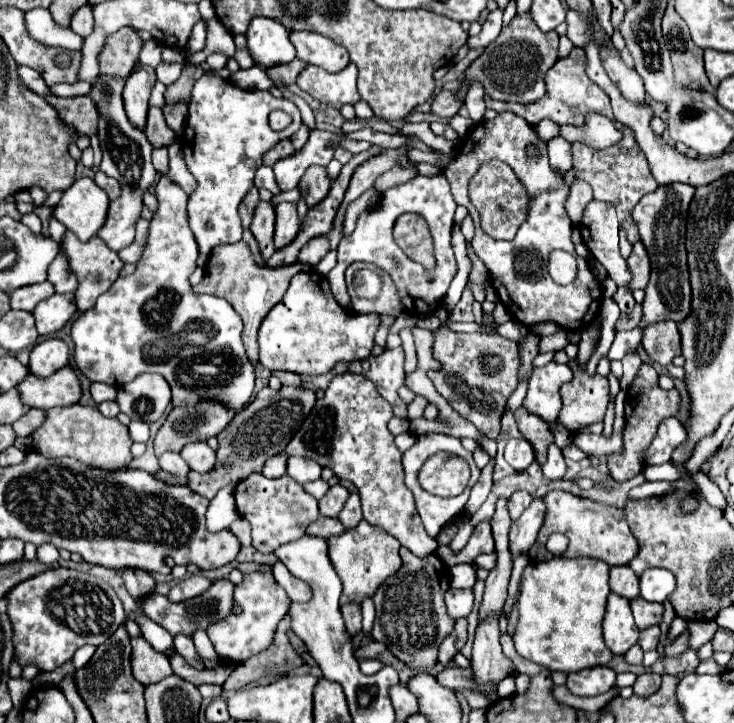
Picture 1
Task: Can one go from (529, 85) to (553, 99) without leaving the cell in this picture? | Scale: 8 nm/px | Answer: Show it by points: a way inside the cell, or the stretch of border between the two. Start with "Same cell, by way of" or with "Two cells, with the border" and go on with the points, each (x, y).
Two cells, with the border (485, 95), (509, 103), (531, 104), (536, 100), (540, 100), (546, 94), (546, 75), (548, 70), (557, 62), (557, 59)

